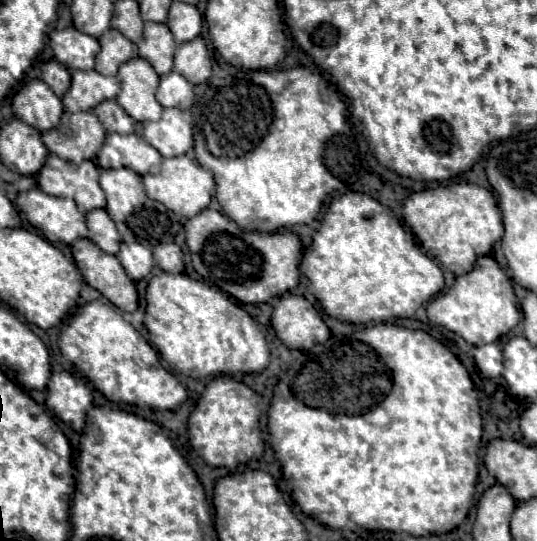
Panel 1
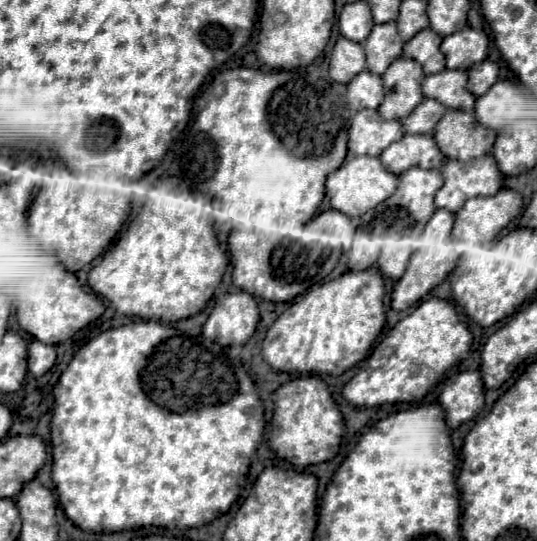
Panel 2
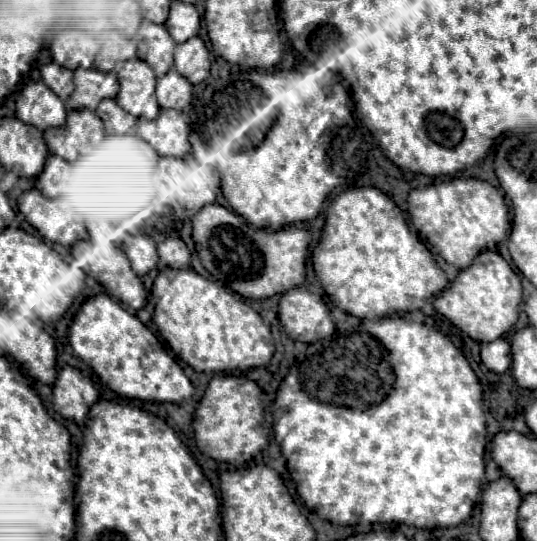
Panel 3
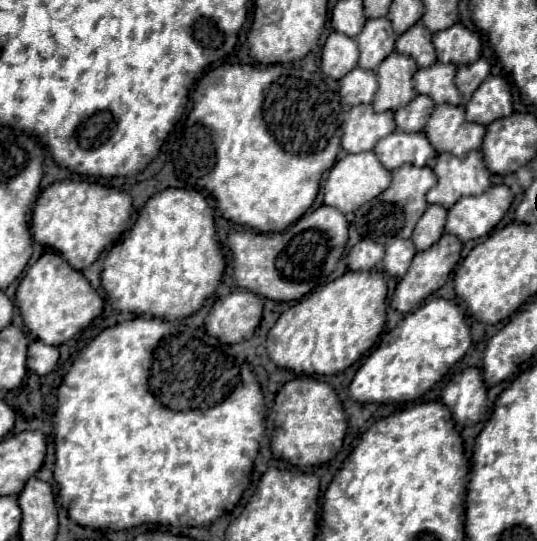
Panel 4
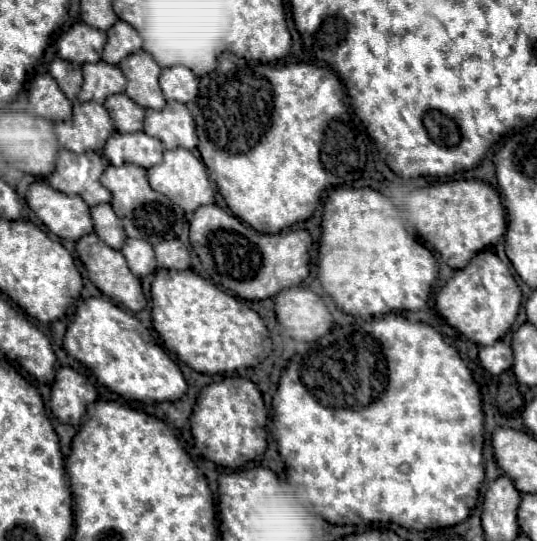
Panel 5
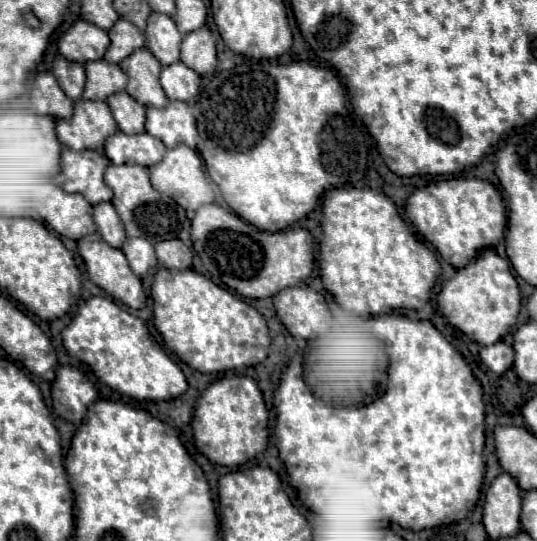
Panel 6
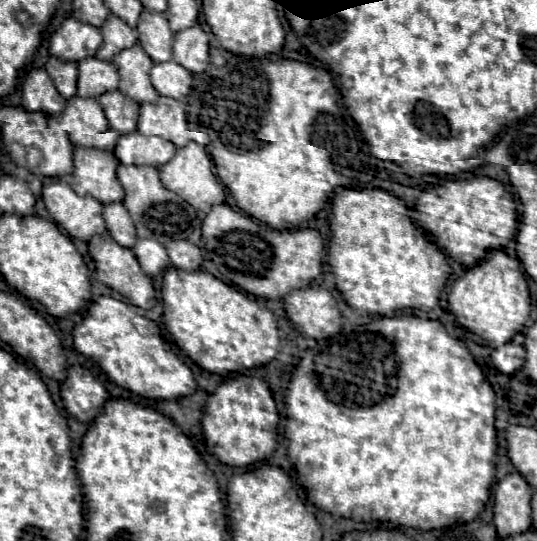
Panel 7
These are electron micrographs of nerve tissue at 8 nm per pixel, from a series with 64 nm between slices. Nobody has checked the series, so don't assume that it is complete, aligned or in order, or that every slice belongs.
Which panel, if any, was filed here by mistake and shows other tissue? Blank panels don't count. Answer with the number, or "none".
none

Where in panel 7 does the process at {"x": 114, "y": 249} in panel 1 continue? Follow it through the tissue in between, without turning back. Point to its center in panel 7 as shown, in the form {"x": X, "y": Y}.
{"x": 121, "y": 229}

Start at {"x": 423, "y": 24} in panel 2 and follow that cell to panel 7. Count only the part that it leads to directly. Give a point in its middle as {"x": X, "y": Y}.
{"x": 122, "y": 1}

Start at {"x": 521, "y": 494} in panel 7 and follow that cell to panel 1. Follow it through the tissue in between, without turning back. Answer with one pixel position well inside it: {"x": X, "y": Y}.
{"x": 490, "y": 531}

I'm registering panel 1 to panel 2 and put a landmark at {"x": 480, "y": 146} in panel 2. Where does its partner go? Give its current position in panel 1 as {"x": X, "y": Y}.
{"x": 61, "y": 145}

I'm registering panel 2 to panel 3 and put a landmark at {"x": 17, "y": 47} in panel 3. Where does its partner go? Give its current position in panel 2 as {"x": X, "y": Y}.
{"x": 520, "y": 45}

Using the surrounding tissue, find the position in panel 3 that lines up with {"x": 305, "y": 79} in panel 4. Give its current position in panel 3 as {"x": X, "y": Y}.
{"x": 227, "y": 82}

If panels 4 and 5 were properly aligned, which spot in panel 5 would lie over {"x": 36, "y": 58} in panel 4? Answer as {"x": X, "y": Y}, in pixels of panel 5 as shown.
{"x": 500, "y": 58}

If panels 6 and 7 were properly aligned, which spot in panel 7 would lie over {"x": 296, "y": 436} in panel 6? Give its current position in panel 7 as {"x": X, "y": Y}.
{"x": 305, "y": 437}

